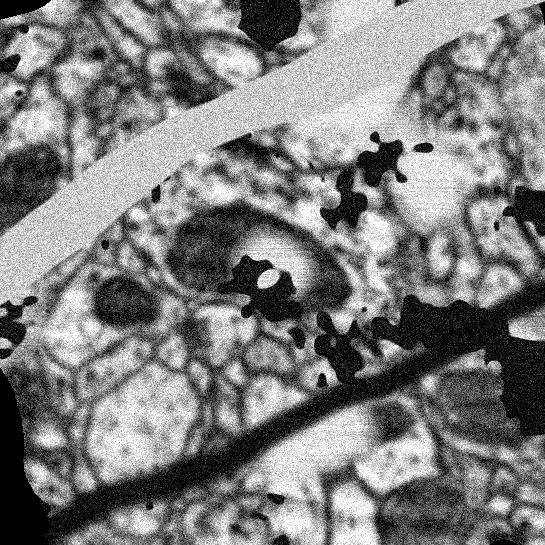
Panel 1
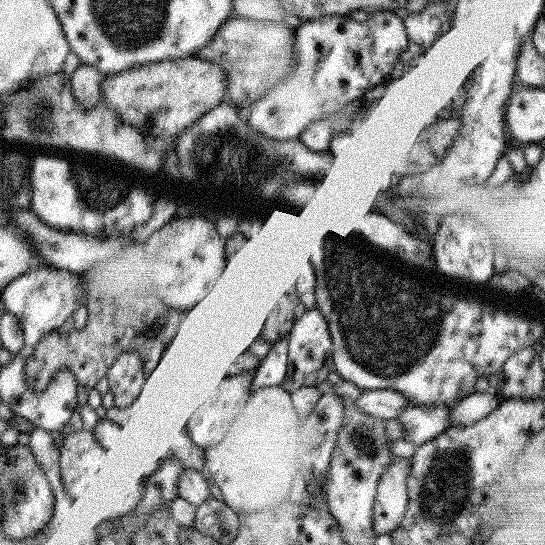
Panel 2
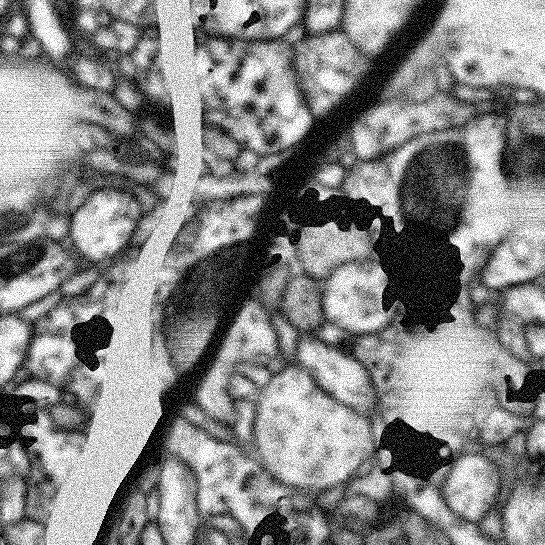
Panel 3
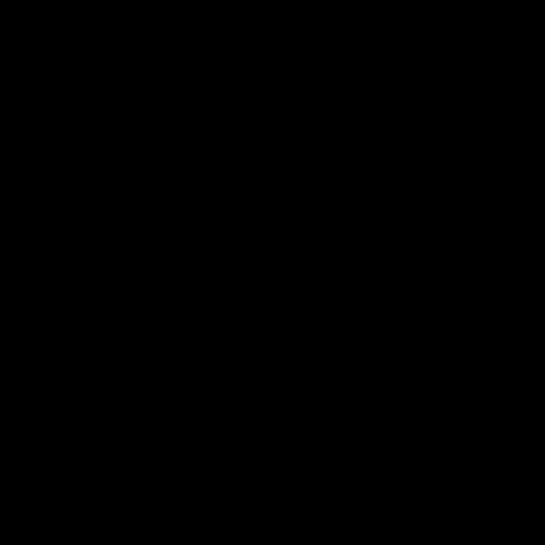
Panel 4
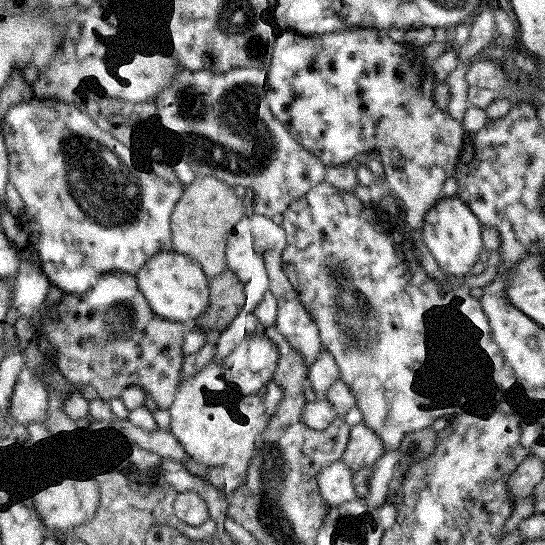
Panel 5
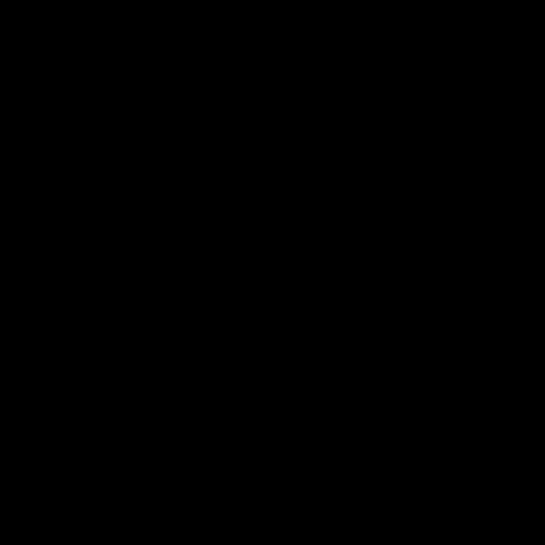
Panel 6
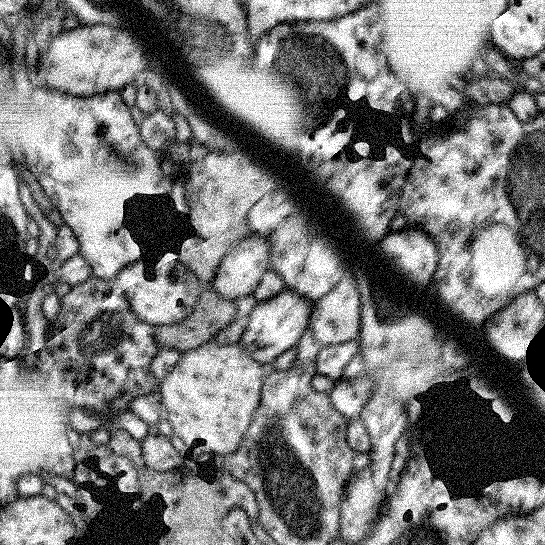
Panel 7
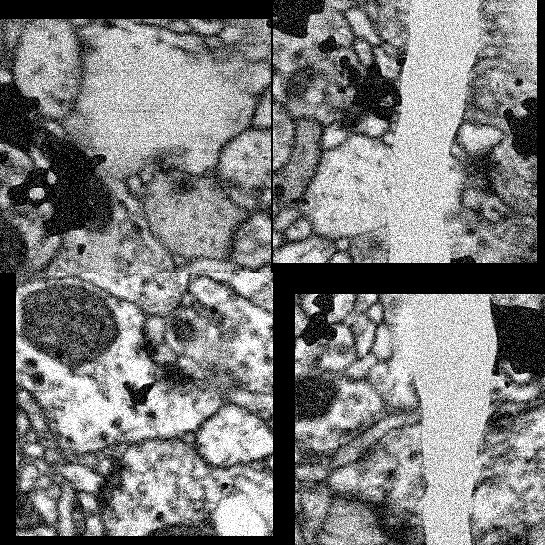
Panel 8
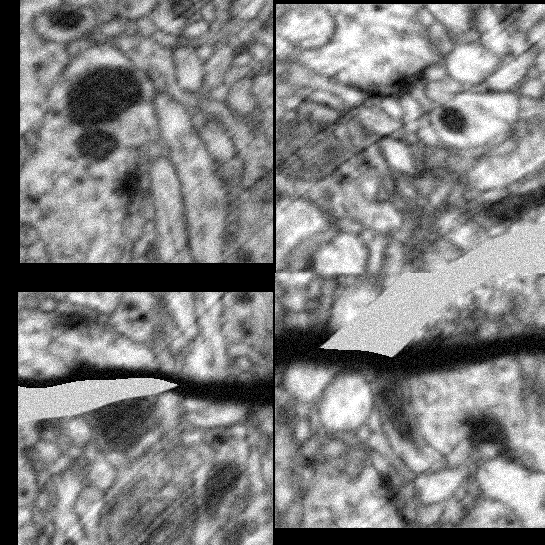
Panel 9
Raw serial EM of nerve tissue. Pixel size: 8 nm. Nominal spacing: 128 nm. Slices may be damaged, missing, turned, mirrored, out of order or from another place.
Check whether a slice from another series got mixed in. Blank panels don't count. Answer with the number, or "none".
9

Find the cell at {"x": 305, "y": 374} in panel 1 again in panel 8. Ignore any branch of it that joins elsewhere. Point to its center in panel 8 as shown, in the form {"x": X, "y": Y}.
{"x": 187, "y": 216}

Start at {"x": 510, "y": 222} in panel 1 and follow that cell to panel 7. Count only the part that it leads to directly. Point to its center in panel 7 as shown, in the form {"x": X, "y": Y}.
{"x": 186, "y": 44}

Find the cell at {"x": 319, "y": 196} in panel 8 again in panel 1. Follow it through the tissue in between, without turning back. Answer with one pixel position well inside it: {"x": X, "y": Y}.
{"x": 132, "y": 443}

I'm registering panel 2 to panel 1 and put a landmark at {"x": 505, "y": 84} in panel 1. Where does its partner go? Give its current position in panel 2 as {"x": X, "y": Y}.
{"x": 392, "y": 3}

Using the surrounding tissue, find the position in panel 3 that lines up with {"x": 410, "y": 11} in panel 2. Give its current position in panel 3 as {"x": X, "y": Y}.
{"x": 121, "y": 23}

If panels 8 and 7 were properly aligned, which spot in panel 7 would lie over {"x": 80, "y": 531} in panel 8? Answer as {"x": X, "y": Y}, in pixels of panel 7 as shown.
{"x": 500, "y": 79}

